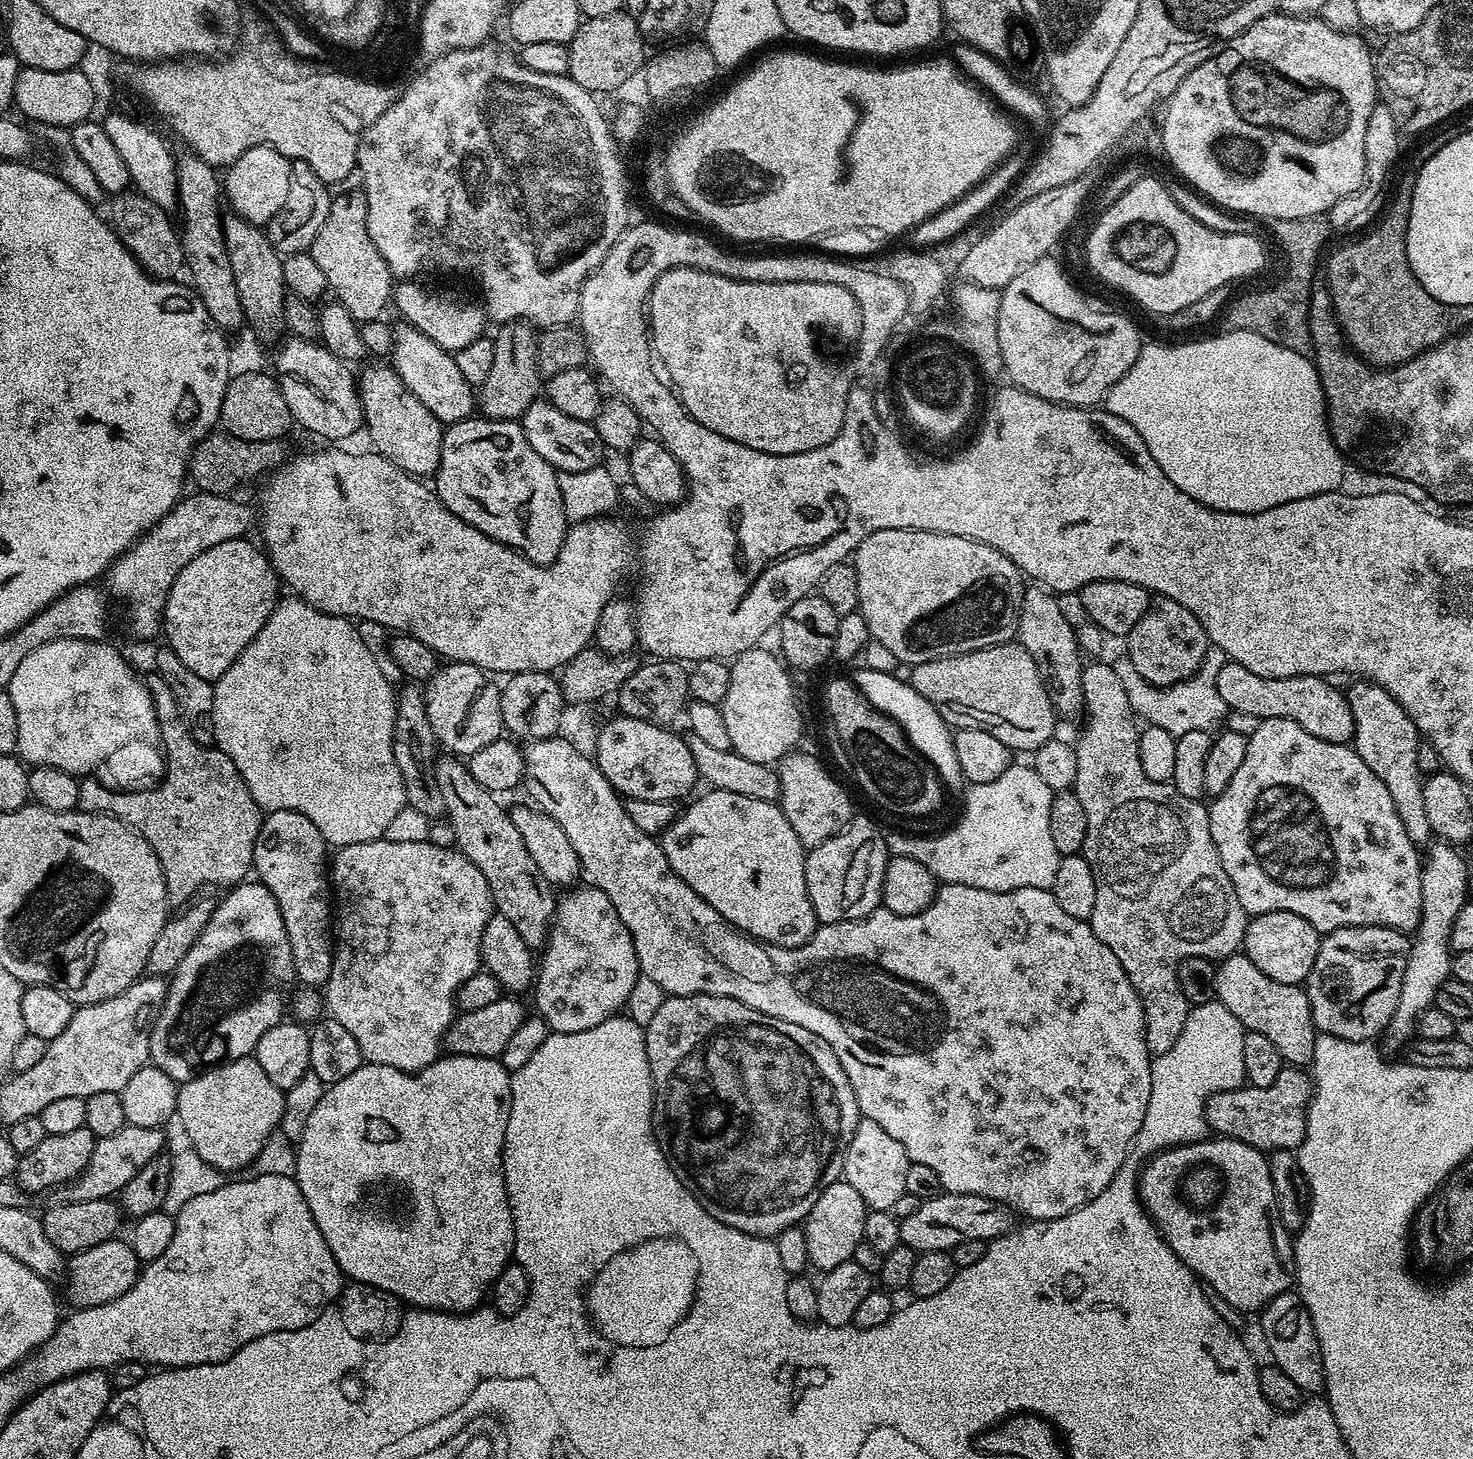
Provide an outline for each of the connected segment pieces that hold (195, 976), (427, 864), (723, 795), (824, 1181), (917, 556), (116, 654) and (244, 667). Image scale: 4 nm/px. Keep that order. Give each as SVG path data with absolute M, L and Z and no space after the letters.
M241 882L225 891L228 893L221 898L220 904L218 900L213 907L206 930L202 930L198 942L190 946L186 958L178 962L176 971L168 980L164 1005L158 1009L152 1021L148 1051L151 1063L158 1070L170 1074L177 1085L193 1080L205 1068L222 1064L225 1060L252 1056L258 1046L258 1038L262 1038L270 1026L285 1019L286 1001L293 991L292 984L297 983L290 938L287 937L282 911L274 895L261 882L248 883Z
M381 838L374 841L358 842L357 845L341 847L336 857L330 860L330 889L334 897L334 951L333 968L329 980L322 992L322 1000L326 1005L329 1017L336 1019L354 1034L363 1059L369 1064L394 1066L394 1070L403 1072L421 1072L426 1066L439 1060L442 1055L442 1041L449 1026L458 1015L458 993L460 988L474 973L481 971L482 961L480 947L482 934L486 930L486 922L494 915L494 905L490 886L483 876L482 870L470 862L455 847L443 848L440 844L431 844L428 840L388 840Z
M708 790L705 793L705 796L698 797L685 812L683 809L673 820L671 826L659 837L660 849L666 854L676 876L682 878L682 882L686 882L686 886L690 886L690 890L694 890L706 902L710 902L710 906L714 906L714 910L718 910L718 914L723 920L743 932L745 936L751 936L753 940L759 940L766 944L777 944L783 948L802 946L816 933L818 921L806 890L806 870L804 869L806 849L804 843L798 838L798 834L794 834L794 826L790 826L790 822L786 822L786 814L780 808L779 803L771 800L746 798L746 794L730 794L726 790Z
M706 994L668 996L664 999L654 1018L650 1018L644 1028L644 1041L652 1075L652 1129L656 1131L656 1141L666 1154L678 1182L682 1182L682 1186L686 1186L686 1190L690 1190L690 1194L694 1194L694 1198L698 1198L700 1205L714 1218L718 1218L718 1222L746 1234L775 1238L780 1232L795 1228L807 1220L822 1190L841 1179L848 1143L850 1138L854 1138L854 1130L862 1119L850 1078L846 1078L842 1062L838 1062L828 1043L818 1038L818 1034L810 1034L810 1030L794 1026L794 1022L762 1014L734 998Z
M887 528L870 534L857 546L854 563L858 574L858 610L866 618L868 635L883 642L902 663L918 665L943 656L1007 644L1016 635L1026 580L1014 562L996 548L964 536Z
M51 640L38 650L30 650L26 658L14 670L14 678L6 681L6 690L10 694L10 702L14 702L14 710L18 710L18 746L17 753L25 765L54 766L58 770L66 770L71 776L95 778L101 784L117 791L141 791L153 787L164 775L164 750L161 742L160 723L156 719L152 695L144 685L143 679L128 665L128 660L116 648L111 648L108 642L99 640Z
M284 598L277 603L275 610L270 614L270 618L266 618L266 626L262 626L262 630L258 630L258 634L254 634L250 646L246 646L246 650L242 650L242 654L238 654L238 658L232 663L230 670L226 670L226 674L222 674L214 681L214 714L212 717L214 718L215 747L225 752L230 758L230 762L234 762L234 766L238 770L238 774L242 774L242 778L246 782L254 802L265 813L280 810L297 811L298 814L304 814L306 818L310 818L310 821L314 822L315 826L317 824L328 824L328 828L336 828L336 832L340 832L340 828L348 828L348 836L364 836L364 832L379 832L383 837L389 831L388 827L399 818L400 811L405 811L408 803L406 790L404 789L404 776L398 770L398 762L394 762L394 718L396 717L397 689L390 682L386 682L385 676L382 675L381 667L376 661L375 654L370 652L369 647L362 640L357 625L349 617L326 614L322 610L310 606L305 600L299 598L291 599L287 600L287 598Z

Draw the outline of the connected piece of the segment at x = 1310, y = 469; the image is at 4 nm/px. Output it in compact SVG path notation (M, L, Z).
M1224 330L1221 336L1212 336L1209 340L1192 340L1189 344L1148 344L1141 347L1138 358L1118 382L1108 391L1106 410L1122 422L1130 422L1134 430L1138 430L1138 438L1146 442L1146 450L1150 450L1154 462L1162 466L1162 474L1182 490L1182 494L1190 494L1198 502L1223 512L1238 514L1254 514L1262 510L1270 510L1274 506L1282 506L1286 502L1294 502L1298 498L1310 498L1314 494L1326 494L1337 491L1344 480L1345 457L1336 449L1332 435L1328 429L1328 414L1324 391L1316 373L1316 365L1311 359L1294 350L1286 350L1286 346L1278 346L1278 342L1270 342L1270 338L1262 338L1262 334Z

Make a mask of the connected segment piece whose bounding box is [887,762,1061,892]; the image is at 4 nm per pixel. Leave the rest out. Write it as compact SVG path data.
M1013 763L1002 778L973 784L963 793L964 813L953 828L946 829L941 836L889 835L889 853L922 862L940 884L961 884L995 892L1051 889L1061 857L1054 850L1050 835L1053 795L1052 788L1027 763Z

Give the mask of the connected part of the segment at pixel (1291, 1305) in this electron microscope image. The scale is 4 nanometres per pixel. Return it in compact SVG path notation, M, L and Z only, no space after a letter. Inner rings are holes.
M1289 1290L1278 1294L1259 1313L1260 1328L1264 1331L1264 1340L1268 1343L1271 1363L1287 1374L1304 1393L1318 1394L1324 1392L1324 1367L1322 1366L1322 1350L1318 1346L1318 1334L1314 1334L1314 1326L1299 1292Z

